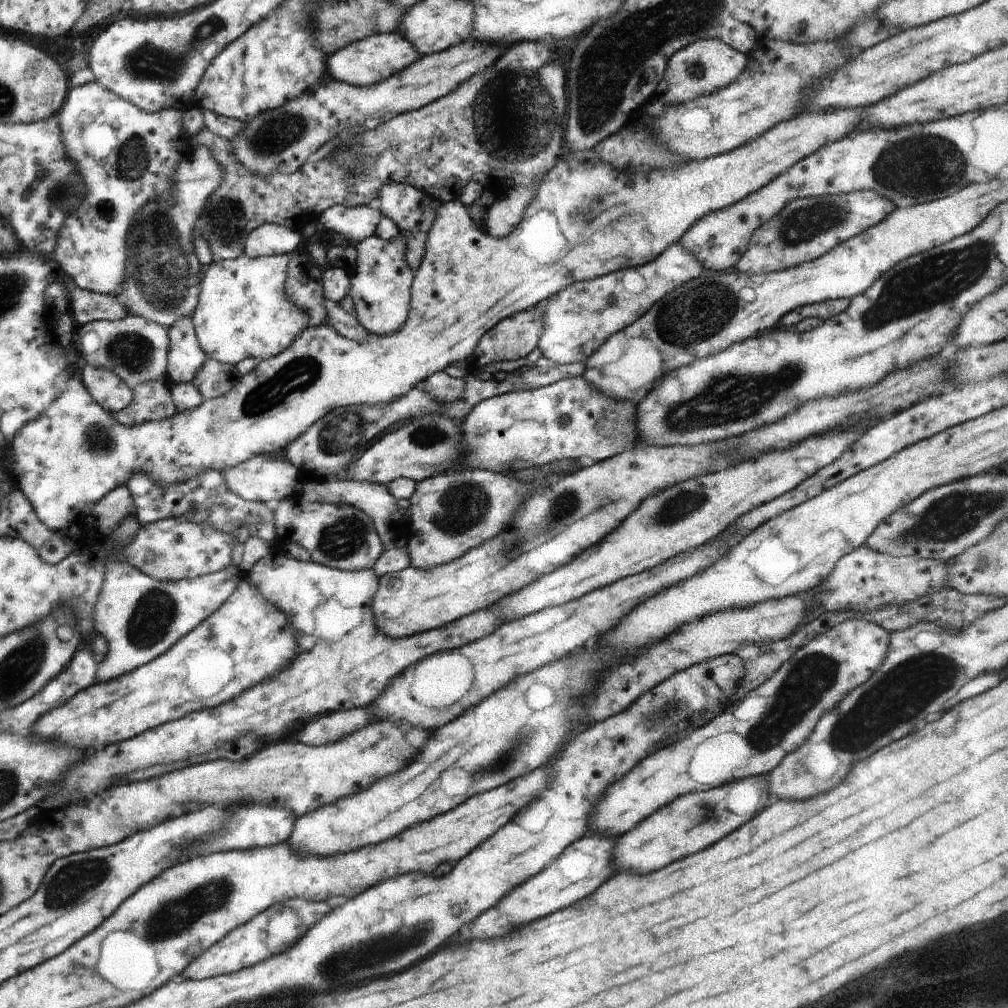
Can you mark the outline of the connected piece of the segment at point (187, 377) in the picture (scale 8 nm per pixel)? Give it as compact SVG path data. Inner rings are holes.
M191 317L176 321L167 333L167 381L169 384L190 383L207 359L199 345Z

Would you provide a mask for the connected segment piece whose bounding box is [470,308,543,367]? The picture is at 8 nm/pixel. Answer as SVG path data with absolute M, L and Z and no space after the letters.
M539 308L528 309L501 320L494 328L481 336L478 346L471 354L474 358L470 358L470 360L482 367L490 362L513 361L528 356L538 346L543 331L539 312Z

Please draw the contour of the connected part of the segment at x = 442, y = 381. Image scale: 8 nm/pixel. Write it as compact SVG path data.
M444 371L425 378L421 386L435 401L453 403L465 396L465 379L450 377Z

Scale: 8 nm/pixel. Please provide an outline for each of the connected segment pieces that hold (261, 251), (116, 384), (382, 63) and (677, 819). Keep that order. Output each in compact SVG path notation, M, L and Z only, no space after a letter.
M264 223L247 236L244 254L249 257L288 255L302 242L301 233L274 223Z
M88 362L83 363L79 371L85 387L103 409L118 412L133 402L133 389L117 373L93 367Z
M399 32L378 33L370 35L361 41L356 41L338 49L334 54L327 56L327 72L329 78L344 81L351 85L370 87L389 76L399 73L422 55L409 40Z
M730 783L685 794L670 804L659 808L628 832L618 836L615 844L614 864L616 872L628 870L634 873L648 874L668 866L678 859L700 852L739 826L748 822L754 814L736 814L728 808Z

